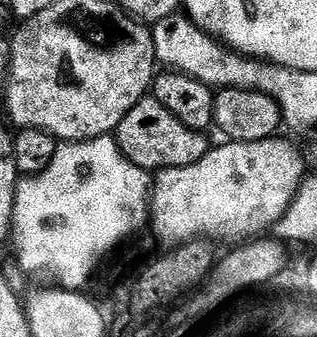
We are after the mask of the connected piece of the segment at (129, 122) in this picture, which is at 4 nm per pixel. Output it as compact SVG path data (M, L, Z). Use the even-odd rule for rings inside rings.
M151 94L144 95L142 100L133 105L113 133L124 158L146 170L189 166L197 162L209 150L209 143L203 136L205 135L200 129L181 122L181 118L177 118Z

